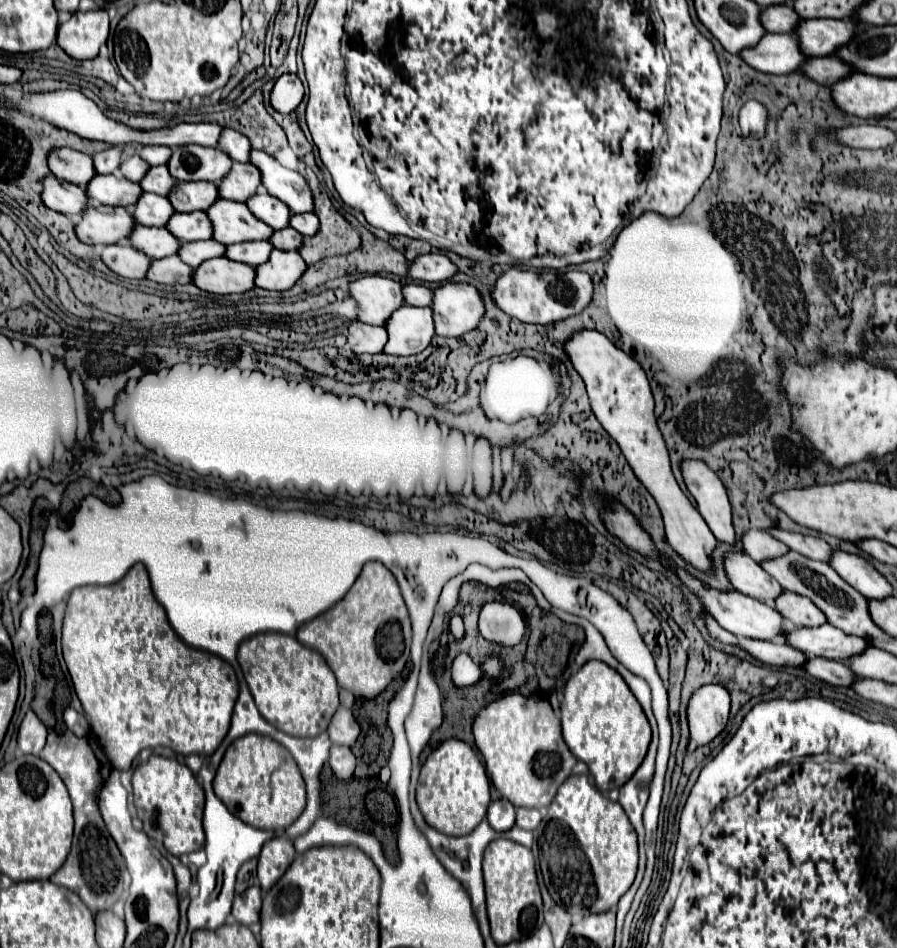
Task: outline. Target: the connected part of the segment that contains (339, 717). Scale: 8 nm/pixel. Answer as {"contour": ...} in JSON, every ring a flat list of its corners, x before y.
{"contour":[[339,707,333,715,333,719,329,721,329,727,327,727,327,733,329,733,329,739,335,743,335,745,353,745,359,737,359,725,353,717,353,713,345,707]]}

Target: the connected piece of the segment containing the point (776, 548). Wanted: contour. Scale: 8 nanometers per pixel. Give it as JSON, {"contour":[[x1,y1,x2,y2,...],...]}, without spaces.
{"contour":[[751,529,751,531,743,533,741,543,743,543,745,553,757,563,763,559,779,557,785,551,789,551,787,547,783,547,781,541,775,541,771,535,767,535,765,531,759,531,759,529]]}

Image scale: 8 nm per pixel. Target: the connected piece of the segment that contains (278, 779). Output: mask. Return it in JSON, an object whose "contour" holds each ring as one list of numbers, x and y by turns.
{"contour":[[259,733,243,735,229,745,215,773,213,789,235,817,265,831,289,827,305,805,305,783,295,759,283,749,283,745]]}

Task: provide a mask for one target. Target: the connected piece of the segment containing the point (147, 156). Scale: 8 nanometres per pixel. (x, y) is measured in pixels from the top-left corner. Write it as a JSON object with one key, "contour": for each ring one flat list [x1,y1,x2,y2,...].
{"contour":[[147,145,147,147,139,147,137,155,147,161,149,165,163,165,167,161,167,157,171,155,169,147,161,147,161,145]]}

